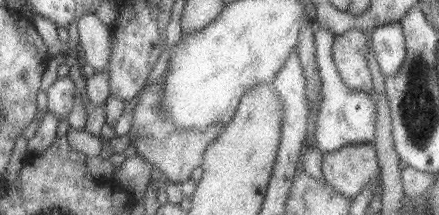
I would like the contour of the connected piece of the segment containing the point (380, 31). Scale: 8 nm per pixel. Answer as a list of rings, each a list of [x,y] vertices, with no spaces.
[[[399,22],[387,23],[371,33],[371,50],[380,72],[392,76],[406,56],[406,40]]]

